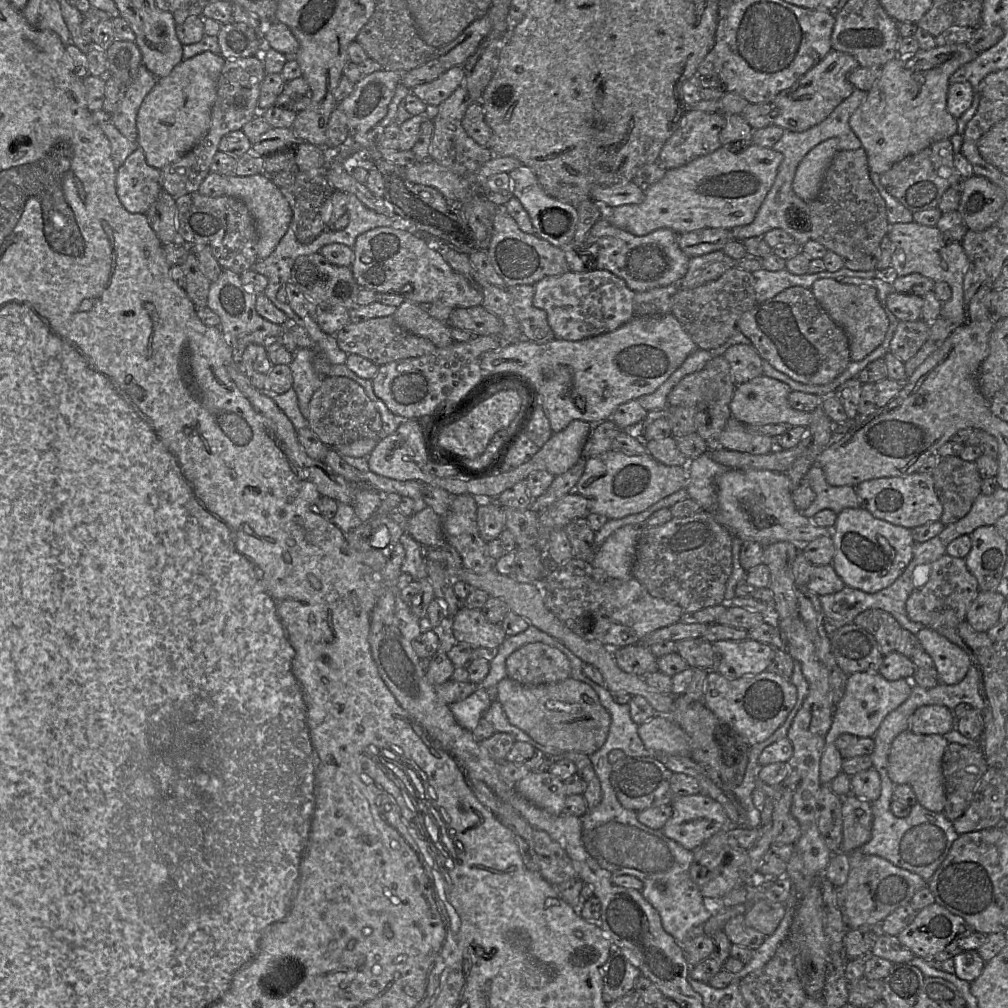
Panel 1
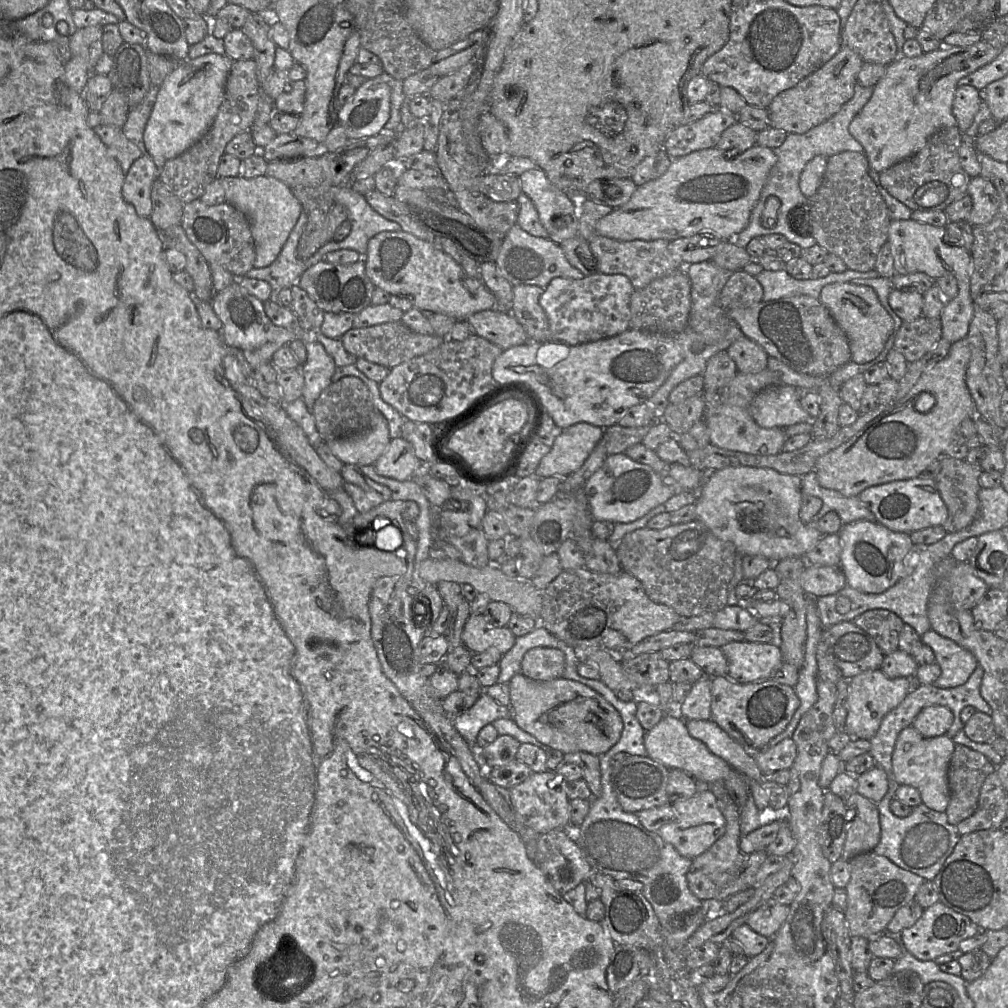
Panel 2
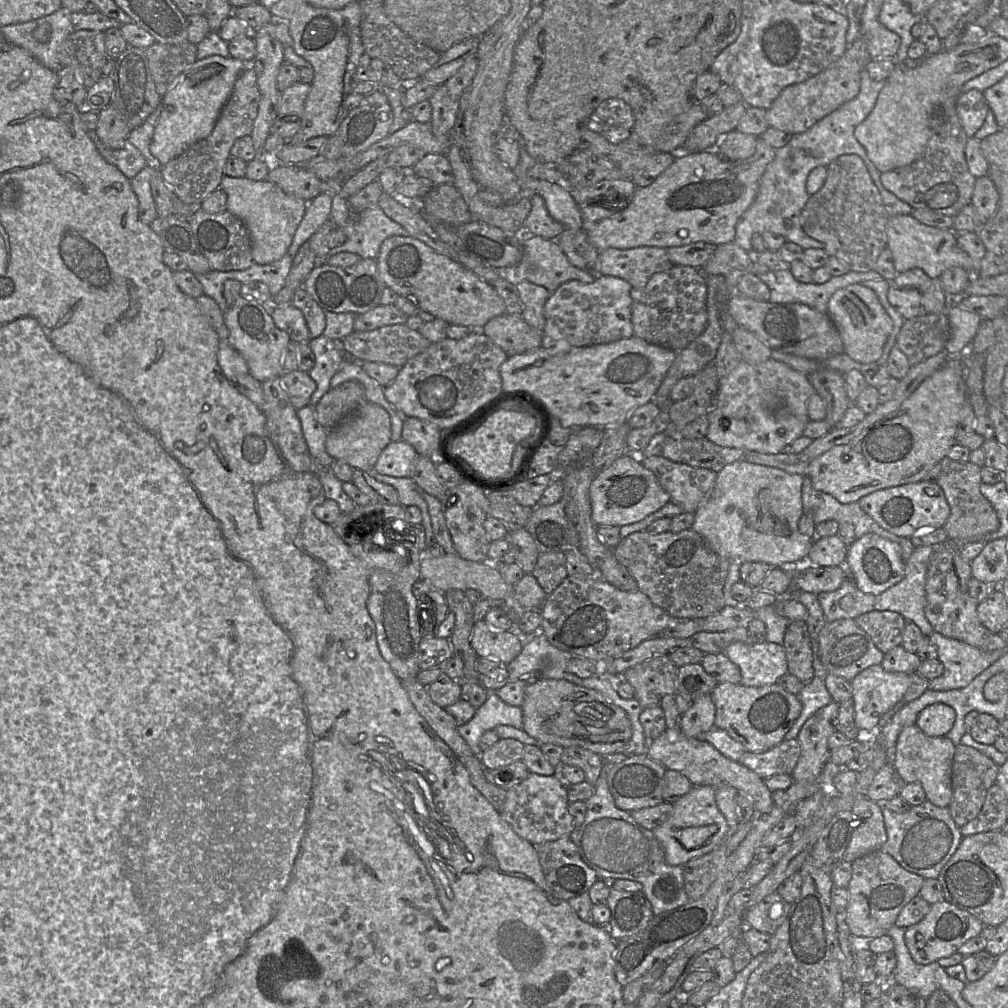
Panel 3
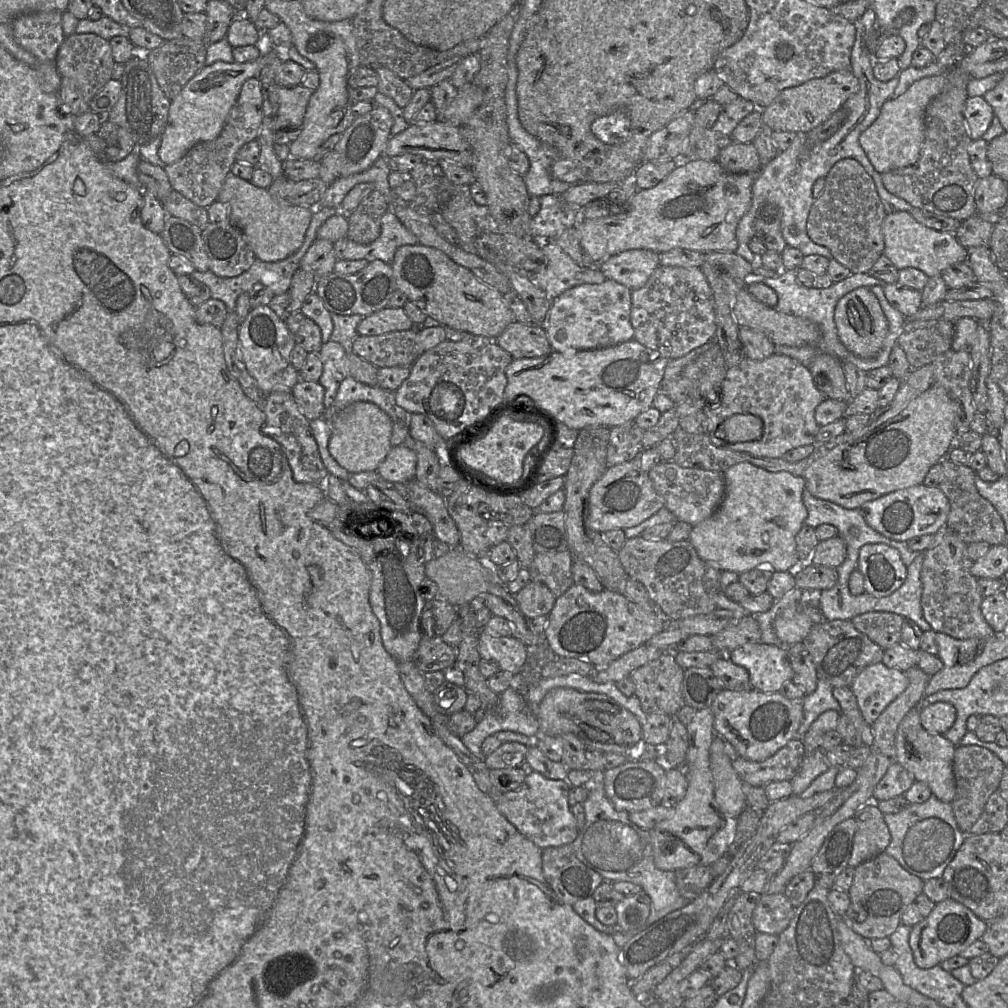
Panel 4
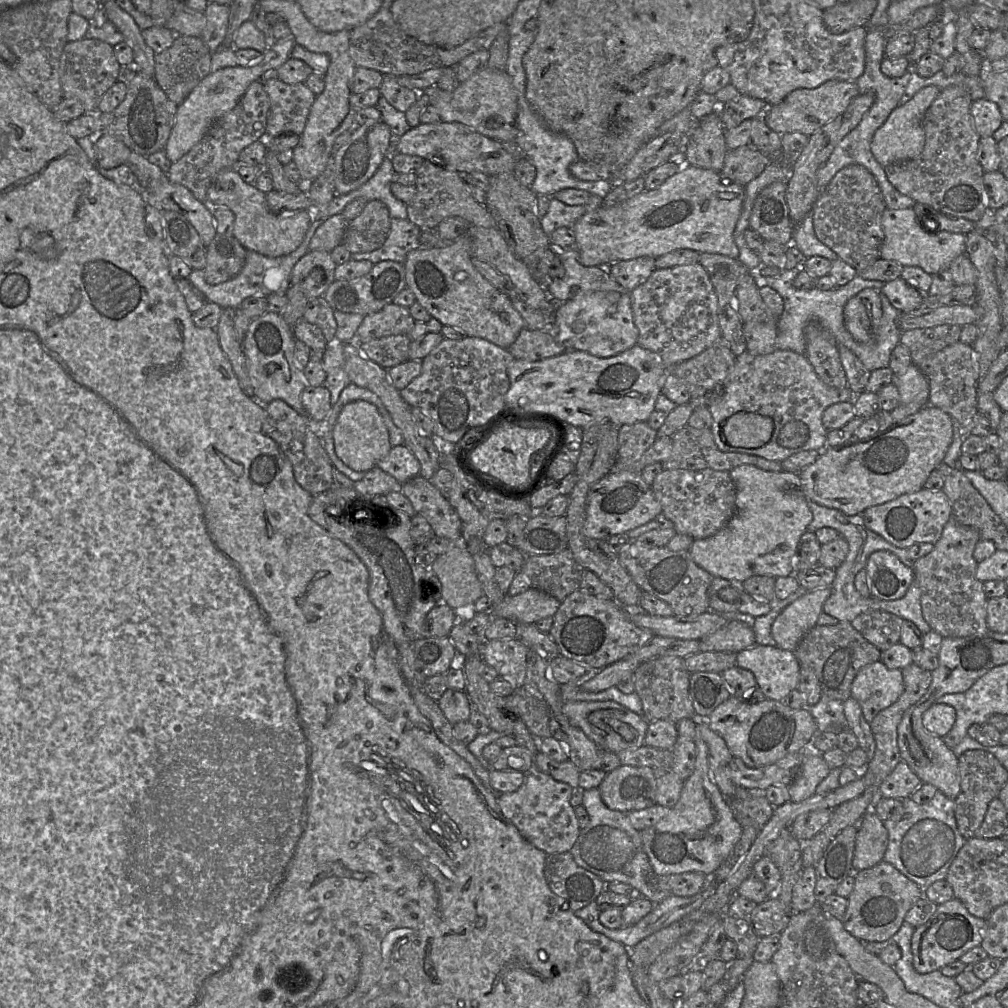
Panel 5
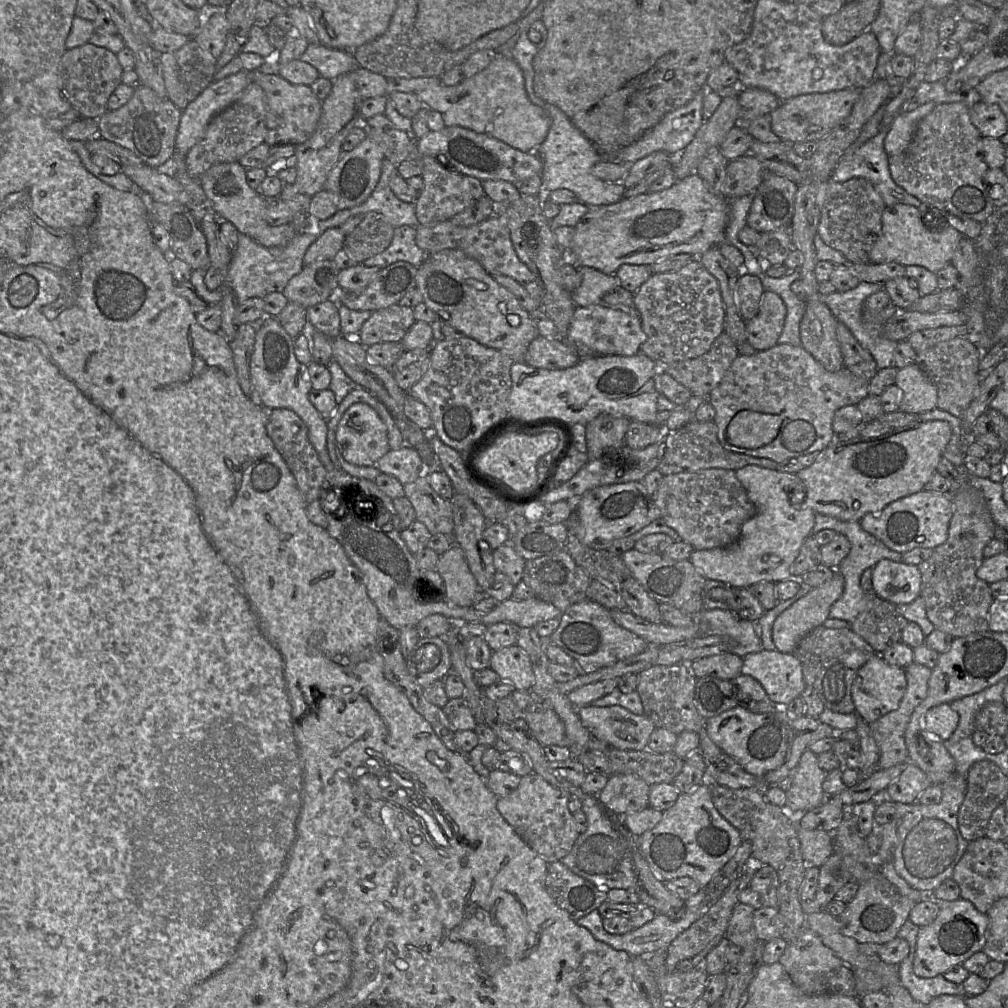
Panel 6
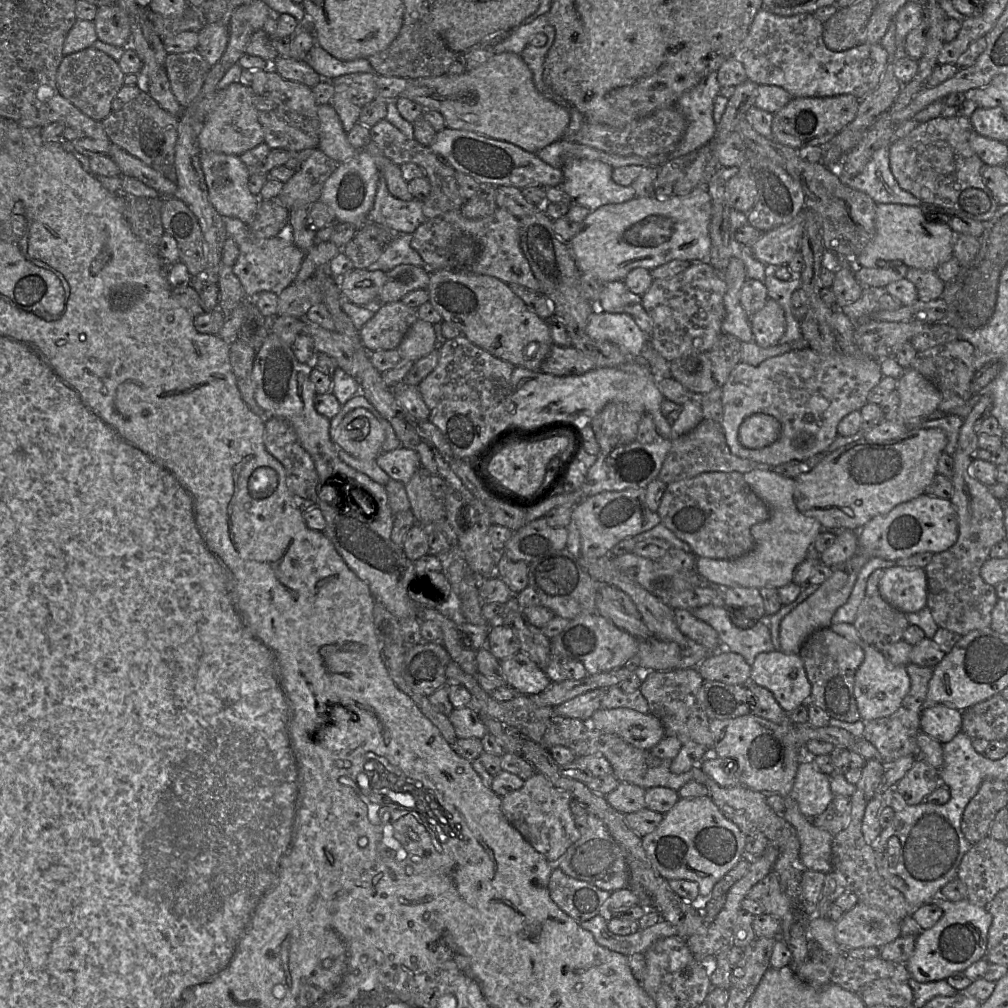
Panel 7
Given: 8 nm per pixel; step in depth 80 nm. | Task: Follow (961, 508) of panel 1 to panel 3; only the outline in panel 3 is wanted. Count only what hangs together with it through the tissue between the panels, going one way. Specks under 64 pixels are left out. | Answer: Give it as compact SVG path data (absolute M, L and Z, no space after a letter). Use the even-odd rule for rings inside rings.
M945 457L941 460L942 470L936 481L943 490L950 507L950 515L944 524L948 539L962 546L979 541L983 536L999 529L1000 522L991 503L981 494L981 467L967 462L958 462Z

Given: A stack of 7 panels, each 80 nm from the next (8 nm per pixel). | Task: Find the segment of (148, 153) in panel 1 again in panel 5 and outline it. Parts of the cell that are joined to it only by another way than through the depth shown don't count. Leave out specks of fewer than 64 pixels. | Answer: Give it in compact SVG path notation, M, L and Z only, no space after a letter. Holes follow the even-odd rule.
M291 33L288 38L278 40L271 48L266 48L256 60L259 62L252 62L252 65L248 66L226 67L207 75L184 102L178 105L174 124L164 149L166 157L174 163L188 153L204 137L215 120L237 105L252 82L260 81L267 71L277 70L291 58L296 44Z

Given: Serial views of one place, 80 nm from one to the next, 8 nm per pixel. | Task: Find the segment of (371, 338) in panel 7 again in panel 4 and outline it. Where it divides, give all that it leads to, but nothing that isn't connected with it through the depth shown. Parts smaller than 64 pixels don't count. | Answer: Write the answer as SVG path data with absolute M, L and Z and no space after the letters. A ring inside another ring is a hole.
M386 307L363 317L357 327L357 333L363 336L380 335L392 331L409 330L412 325L413 321L407 316L403 307Z

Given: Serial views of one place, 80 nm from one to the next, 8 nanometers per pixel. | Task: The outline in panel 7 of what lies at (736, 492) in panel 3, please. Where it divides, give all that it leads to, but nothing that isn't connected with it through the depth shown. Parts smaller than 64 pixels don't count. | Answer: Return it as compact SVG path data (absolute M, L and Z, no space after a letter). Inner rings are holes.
M752 470L743 474L751 489L769 507L770 517L751 527L755 547L747 554L735 559L712 559L697 557L695 571L723 588L746 587L780 588L792 582L794 569L810 554L813 554L813 542L821 532L821 523L813 517L803 515L796 507L794 491L796 481L770 470Z

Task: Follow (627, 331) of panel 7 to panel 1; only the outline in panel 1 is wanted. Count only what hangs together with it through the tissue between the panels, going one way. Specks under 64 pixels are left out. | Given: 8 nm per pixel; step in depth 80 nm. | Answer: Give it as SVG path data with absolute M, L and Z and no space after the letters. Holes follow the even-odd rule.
M605 270L569 271L558 276L546 276L533 286L533 305L546 312L548 324L559 339L579 341L611 332L634 317L636 292L623 279Z

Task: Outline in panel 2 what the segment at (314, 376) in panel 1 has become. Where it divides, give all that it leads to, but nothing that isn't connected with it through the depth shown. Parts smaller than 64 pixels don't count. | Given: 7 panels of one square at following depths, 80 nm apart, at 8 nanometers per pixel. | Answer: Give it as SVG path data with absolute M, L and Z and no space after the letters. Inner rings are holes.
M306 336L305 347L307 351L306 362L300 366L304 377L301 398L308 411L311 412L321 392L332 383L336 364L323 345L314 337Z

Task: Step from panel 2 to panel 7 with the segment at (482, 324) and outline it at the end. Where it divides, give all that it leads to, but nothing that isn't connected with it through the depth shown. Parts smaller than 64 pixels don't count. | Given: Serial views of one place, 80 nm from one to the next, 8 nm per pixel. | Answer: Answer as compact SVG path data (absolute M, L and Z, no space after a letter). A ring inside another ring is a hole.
M553 344L540 371L555 376L581 375L595 368L593 361L580 350Z

